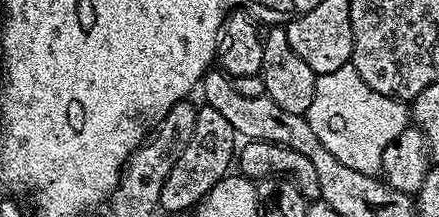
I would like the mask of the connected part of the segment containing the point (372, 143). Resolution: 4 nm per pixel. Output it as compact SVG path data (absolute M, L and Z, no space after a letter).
M349 65L334 69L334 73L316 76L314 101L310 101L306 118L310 129L314 129L314 137L318 137L342 165L350 165L350 169L361 173L375 172L382 153L405 134L404 125L410 121L400 101L370 89Z

